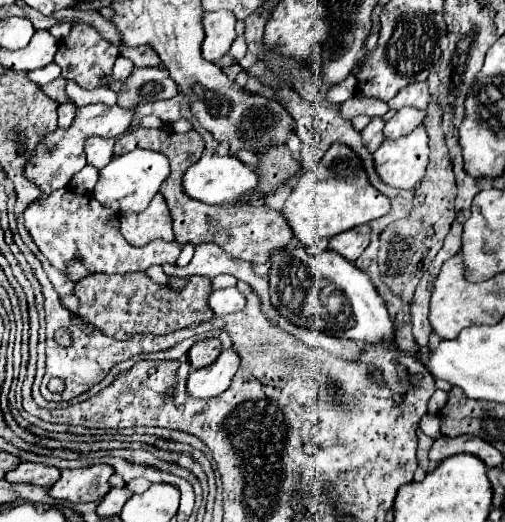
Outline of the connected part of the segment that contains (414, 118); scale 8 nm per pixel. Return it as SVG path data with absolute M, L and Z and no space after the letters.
M400 109L386 125L384 125L384 137L386 139L398 139L408 133L412 133L418 125L422 125L426 113L420 109Z

